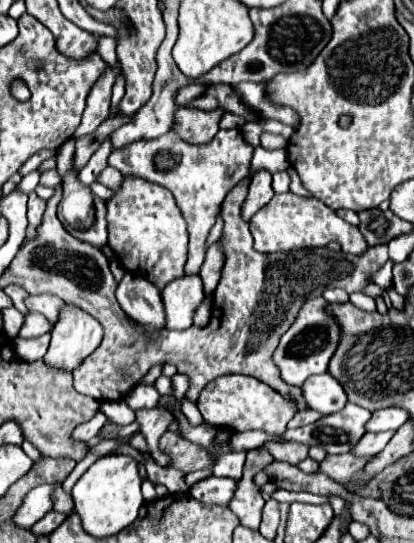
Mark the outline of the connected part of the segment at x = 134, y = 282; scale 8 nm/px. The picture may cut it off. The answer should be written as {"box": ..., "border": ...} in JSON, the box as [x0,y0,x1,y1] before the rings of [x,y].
{"box":[116,271,164,331],"border":[[[126,271],[124,279],[118,283],[116,299],[120,307],[126,311],[126,315],[138,321],[146,331],[164,327],[160,289],[146,281],[146,277]]]}

